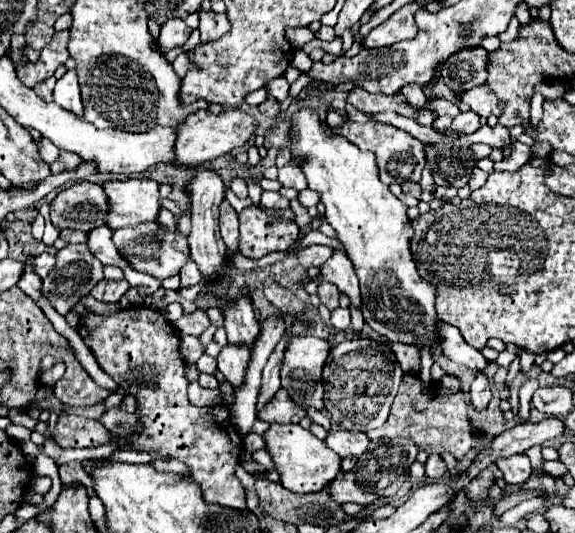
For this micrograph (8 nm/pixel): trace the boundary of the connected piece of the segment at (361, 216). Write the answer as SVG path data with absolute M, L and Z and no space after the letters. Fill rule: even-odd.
M301 107L289 121L287 141L291 157L301 159L301 169L309 181L309 189L321 195L325 219L337 231L347 257L355 267L361 285L363 319L373 331L389 341L413 343L417 347L423 345L421 341L431 341L431 351L437 351L437 345L433 345L433 321L437 321L435 291L419 277L417 267L413 265L409 251L413 229L405 213L407 207L389 191L389 185L379 179L379 167L373 153L361 151L345 137L329 135L327 131L327 123L319 117L317 109ZM415 327L427 327L431 337L417 337Z

